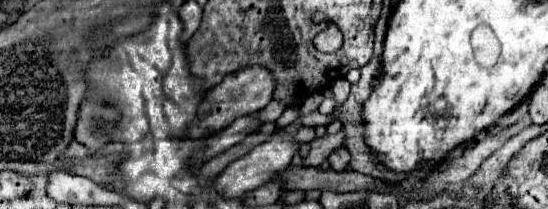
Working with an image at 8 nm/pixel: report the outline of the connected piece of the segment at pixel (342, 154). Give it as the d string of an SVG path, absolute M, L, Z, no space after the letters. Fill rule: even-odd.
M339 147L337 151L333 151L333 153L329 155L329 165L331 165L333 171L343 171L343 169L347 167L349 159L351 159L349 151L345 151L345 147Z

